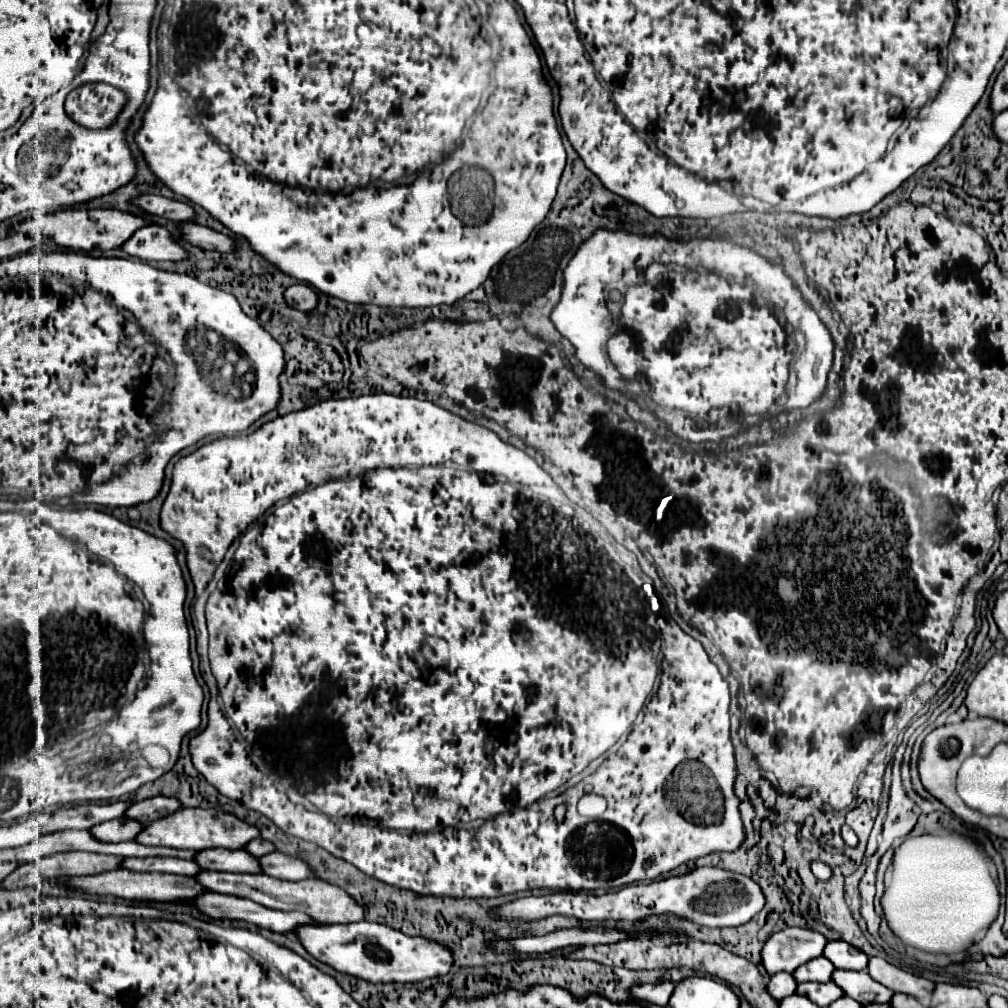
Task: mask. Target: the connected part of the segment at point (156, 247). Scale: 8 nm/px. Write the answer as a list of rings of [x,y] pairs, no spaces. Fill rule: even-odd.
[[[146,225],[134,231],[134,235],[122,245],[132,257],[140,257],[144,261],[182,261],[186,259],[186,251],[172,239],[172,235],[158,225]]]

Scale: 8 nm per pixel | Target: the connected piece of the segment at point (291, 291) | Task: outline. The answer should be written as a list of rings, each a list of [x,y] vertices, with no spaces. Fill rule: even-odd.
[[[298,283],[298,285],[292,285],[284,291],[284,299],[290,307],[294,309],[300,309],[300,311],[312,311],[312,307],[316,307],[318,303],[318,297],[316,297],[316,291],[304,283]]]

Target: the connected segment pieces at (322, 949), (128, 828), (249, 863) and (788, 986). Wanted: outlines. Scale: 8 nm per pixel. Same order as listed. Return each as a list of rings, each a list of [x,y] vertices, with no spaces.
[[[310,923],[310,927],[298,927],[294,933],[302,947],[314,955],[314,959],[330,965],[340,973],[348,973],[352,977],[370,981],[370,983],[418,983],[424,979],[442,977],[452,967],[452,953],[438,945],[436,941],[428,941],[424,937],[408,937],[392,927],[380,923],[348,923],[348,925],[318,925]]]
[[[120,817],[120,819],[112,819],[112,821],[106,821],[106,823],[92,827],[90,833],[94,833],[98,841],[120,843],[120,841],[134,839],[140,829],[142,829],[142,825],[138,825],[136,821],[128,821],[128,819]]]
[[[204,849],[194,855],[194,861],[204,871],[230,871],[230,873],[260,873],[258,859],[244,849]]]
[[[776,973],[766,983],[766,991],[770,991],[770,995],[780,1001],[780,999],[784,999],[788,995],[794,995],[796,981],[794,981],[794,977],[790,973]]]

